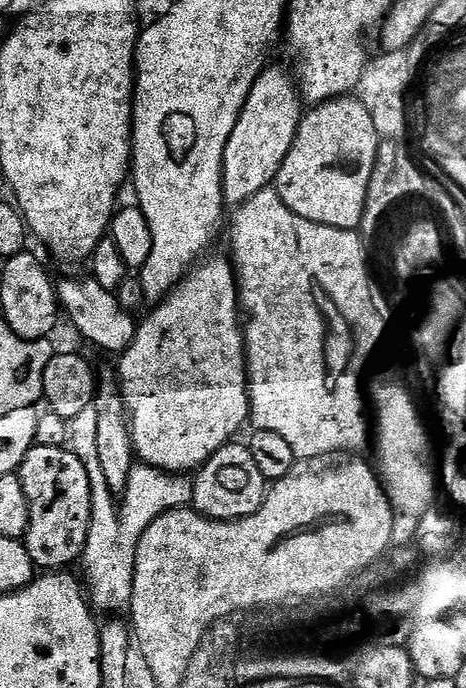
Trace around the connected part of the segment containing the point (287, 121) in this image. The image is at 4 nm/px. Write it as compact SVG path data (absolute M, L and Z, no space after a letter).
M268 68L261 71L252 84L252 89L248 91L246 102L240 111L238 122L226 142L224 151L224 178L222 188L225 193L233 192L237 196L237 201L243 202L255 192L269 187L275 181L276 171L282 166L286 154L296 137L296 127L300 124L302 115L301 99L298 97L298 88L293 77L288 76L280 68Z

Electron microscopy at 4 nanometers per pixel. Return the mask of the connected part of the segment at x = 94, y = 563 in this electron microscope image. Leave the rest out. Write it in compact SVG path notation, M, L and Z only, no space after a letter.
M91 451L79 453L79 458L88 468L90 478L90 494L92 495L92 521L86 534L86 546L82 557L84 564L83 583L93 609L104 614L112 614L115 608L129 603L132 598L132 579L134 578L134 562L136 561L136 543L148 529L150 522L157 516L166 514L175 508L183 508L192 504L193 481L184 474L163 472L150 468L146 464L137 463L130 470L128 489L122 494L124 505L120 508L120 516L116 513L114 493L106 486L106 478Z

